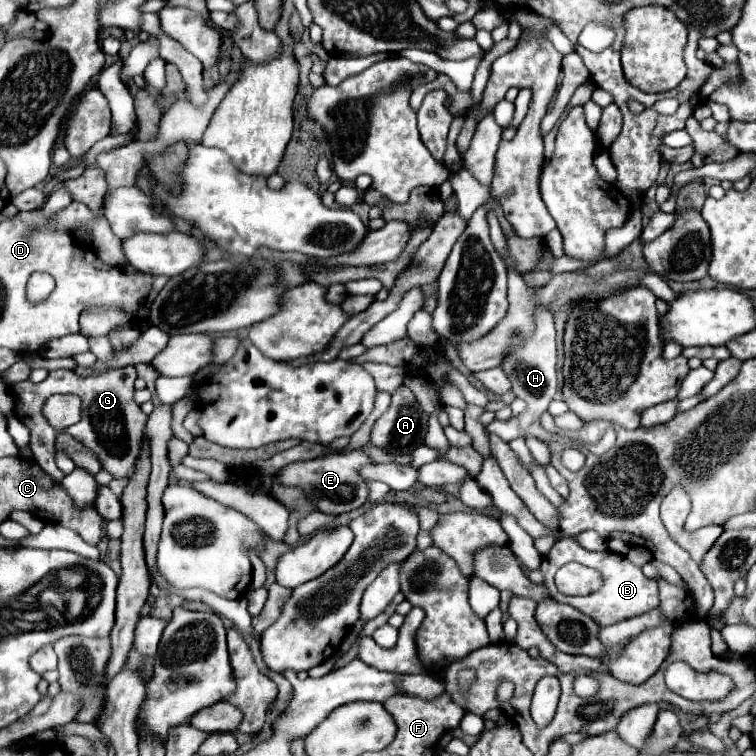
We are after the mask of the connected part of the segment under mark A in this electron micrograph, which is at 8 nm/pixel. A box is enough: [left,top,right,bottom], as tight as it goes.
[370,385,428,455]

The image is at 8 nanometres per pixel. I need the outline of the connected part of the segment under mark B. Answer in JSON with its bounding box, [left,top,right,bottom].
[540,537,660,627]

